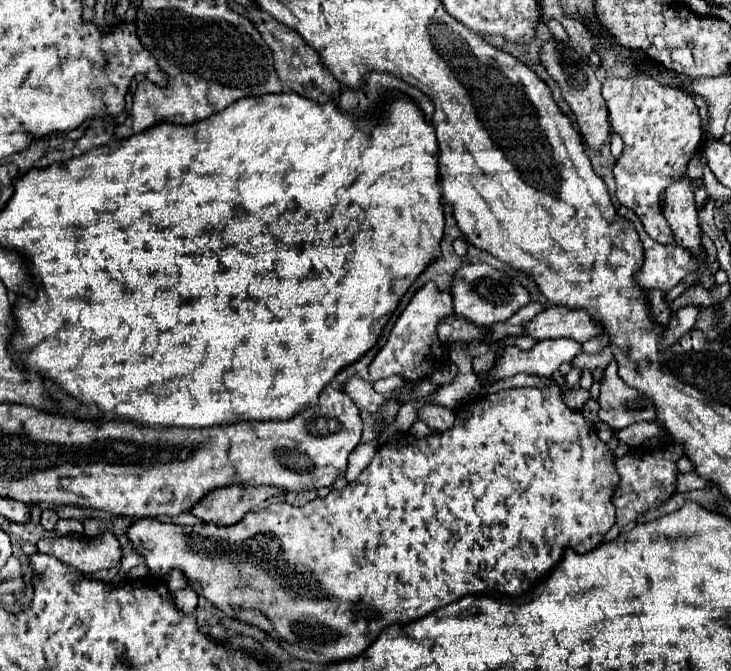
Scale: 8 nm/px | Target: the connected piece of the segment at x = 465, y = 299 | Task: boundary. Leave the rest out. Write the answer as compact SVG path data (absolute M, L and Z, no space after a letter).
M486 263L464 265L462 269L458 269L452 281L452 295L458 317L464 317L476 325L486 325L486 327L498 321L508 321L520 307L530 303L530 293L514 277Z

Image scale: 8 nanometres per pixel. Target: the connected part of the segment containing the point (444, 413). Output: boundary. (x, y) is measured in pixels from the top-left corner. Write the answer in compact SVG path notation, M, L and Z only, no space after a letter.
M428 405L418 413L418 419L424 421L432 433L442 433L446 429L452 429L454 425L454 411L440 405Z

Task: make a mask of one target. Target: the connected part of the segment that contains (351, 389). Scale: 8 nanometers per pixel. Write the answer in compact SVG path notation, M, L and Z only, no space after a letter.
M352 377L352 379L344 385L344 393L352 397L352 401L356 403L358 409L366 409L366 411L370 411L370 413L376 413L376 411L382 407L382 403L388 401L384 395L376 393L376 391L372 389L372 385L366 383L366 381L360 379L360 377Z

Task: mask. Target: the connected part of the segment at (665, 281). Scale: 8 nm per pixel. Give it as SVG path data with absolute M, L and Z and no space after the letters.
M620 207L618 213L626 217L630 223L634 223L644 245L644 263L634 277L640 287L668 291L674 285L678 285L688 273L692 273L692 269L696 269L696 261L692 261L692 255L684 253L684 249L652 241L630 209Z

